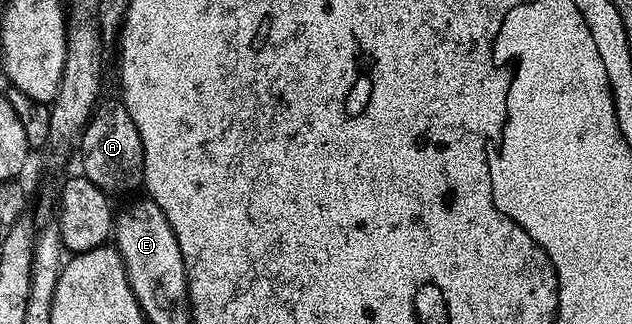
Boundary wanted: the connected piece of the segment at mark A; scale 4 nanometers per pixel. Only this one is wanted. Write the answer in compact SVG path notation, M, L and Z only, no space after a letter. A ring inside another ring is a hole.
M120 100L103 101L90 116L85 130L80 135L82 146L81 173L92 184L96 184L107 195L126 194L143 185L144 148L140 140L140 132L136 132L136 124L132 124L132 116L128 116L126 106Z

